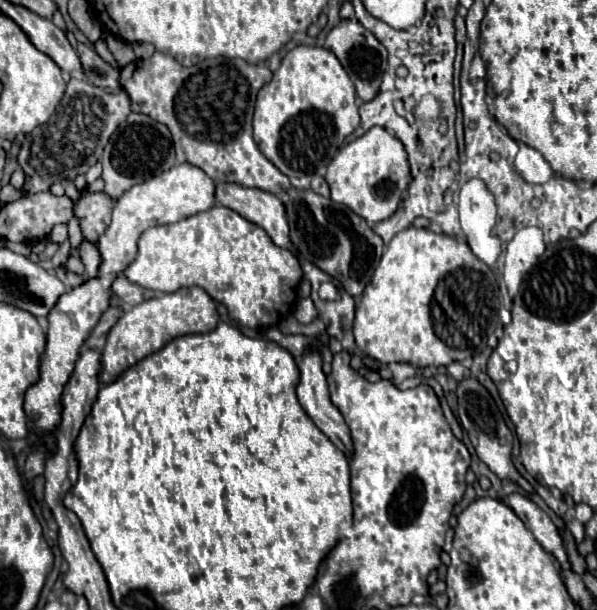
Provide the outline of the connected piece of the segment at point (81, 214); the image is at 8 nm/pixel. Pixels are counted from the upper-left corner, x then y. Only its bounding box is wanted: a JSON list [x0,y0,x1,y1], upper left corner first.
[74,192,114,242]

